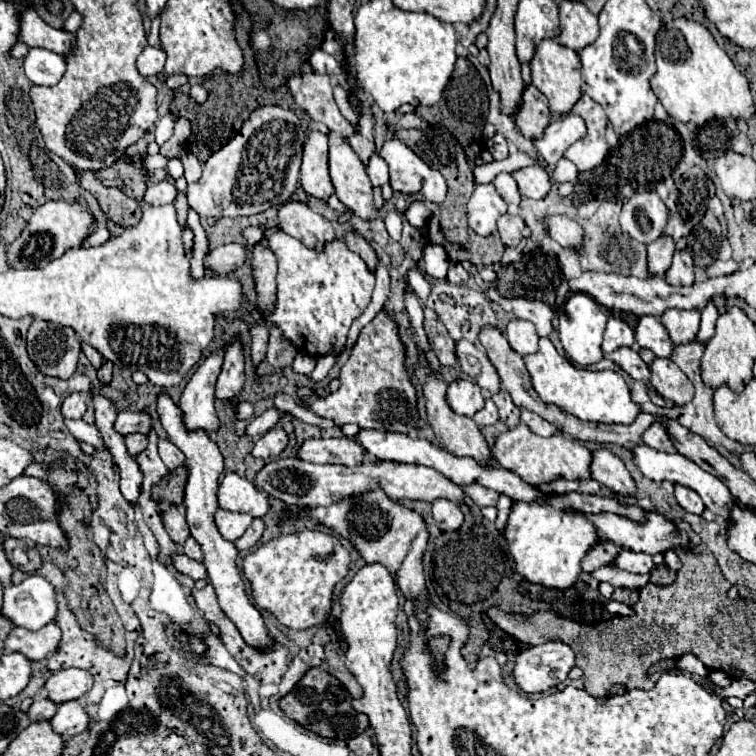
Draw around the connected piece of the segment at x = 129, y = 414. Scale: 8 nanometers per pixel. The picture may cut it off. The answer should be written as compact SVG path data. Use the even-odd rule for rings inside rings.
M121 410L121 412L117 414L115 430L117 430L121 436L133 434L133 432L147 434L149 428L151 428L151 424L149 424L149 416L147 416L145 412L137 412L137 410Z

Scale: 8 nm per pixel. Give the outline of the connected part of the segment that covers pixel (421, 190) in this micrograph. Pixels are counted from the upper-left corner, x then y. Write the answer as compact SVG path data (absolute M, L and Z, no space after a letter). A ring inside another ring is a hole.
M387 140L379 156L389 166L391 188L403 194L423 194L425 200L441 204L447 194L447 182L439 170L431 170L401 140Z

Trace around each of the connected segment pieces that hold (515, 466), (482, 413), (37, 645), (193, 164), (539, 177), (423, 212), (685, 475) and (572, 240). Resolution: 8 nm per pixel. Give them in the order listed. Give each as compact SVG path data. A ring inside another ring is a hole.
M519 424L513 430L501 434L493 446L493 458L507 470L519 474L525 482L539 486L559 478L567 480L581 480L591 478L589 464L591 464L591 450L585 448L581 442L567 438L563 434L555 434L549 438L541 438L533 434L525 424Z
M487 398L487 400L485 400L485 408L483 408L483 410L479 410L479 412L473 416L473 420L475 420L475 424L477 424L479 428L489 426L489 424L495 424L495 422L499 420L497 406L493 404L493 400L491 400L491 398Z
M55 622L43 626L37 632L25 628L13 628L5 640L5 652L21 652L29 660L43 660L57 650L61 632Z
M183 152L179 158L181 158L183 166L185 166L185 178L187 178L187 182L189 184L191 182L197 182L201 178L201 172L203 172L201 162L193 154L189 154L189 152Z
M527 166L527 168L519 168L515 172L511 172L511 176L515 178L521 196L525 198L543 198L549 188L551 188L551 178L547 174L547 170L539 168L539 166Z
M419 200L413 202L413 204L407 208L407 212L405 212L405 218L407 218L409 224L415 226L415 228L425 228L427 222L429 222L429 216L431 216L429 208L427 208L423 202L419 202Z
M637 444L631 448L633 452L633 460L637 464L637 468L643 472L643 476L655 480L655 482L663 482L663 480L669 480L673 484L681 484L681 486L687 486L691 490L695 490L701 498L703 498L703 504L717 516L723 516L725 522L731 520L729 516L729 506L733 504L733 496L729 492L729 488L717 478L717 476L711 476L709 472L705 472L703 468L699 468L693 460L687 460L685 456L681 456L679 452L673 452L673 454L667 454L667 452L659 452L659 450L653 450L649 448L647 444Z
M551 216L545 220L549 226L549 234L555 242L559 242L563 248L579 248L583 242L583 228L567 218L567 216Z

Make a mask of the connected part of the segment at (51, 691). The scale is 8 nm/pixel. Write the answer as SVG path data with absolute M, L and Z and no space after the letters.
M67 668L53 672L43 688L49 700L61 704L67 700L79 700L85 692L91 690L91 686L93 686L93 676L87 670Z

